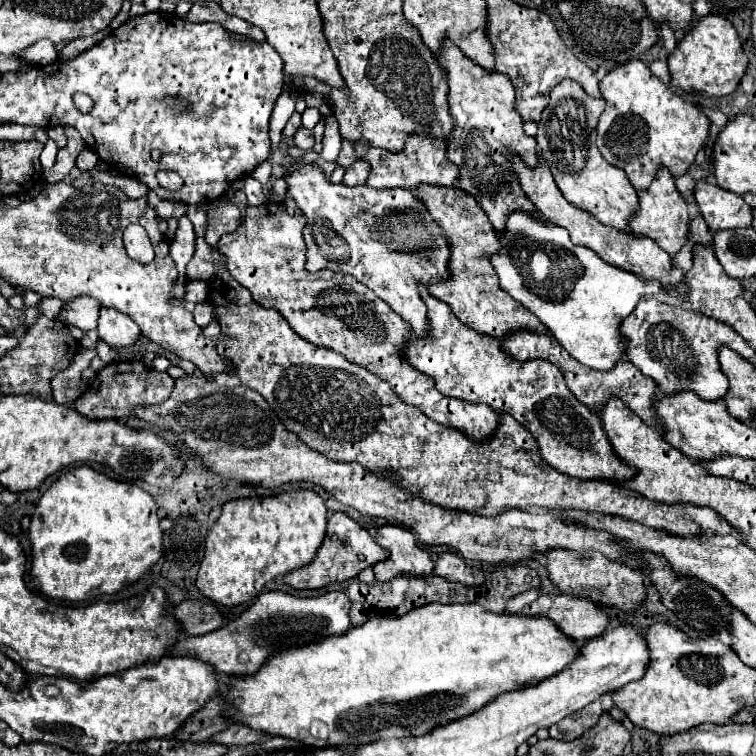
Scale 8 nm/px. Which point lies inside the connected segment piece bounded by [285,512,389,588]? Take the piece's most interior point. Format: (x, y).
(347, 549)

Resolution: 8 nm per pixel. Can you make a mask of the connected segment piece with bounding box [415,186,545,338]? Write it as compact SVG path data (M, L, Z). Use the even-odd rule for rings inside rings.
M417 186L417 198L419 202L427 208L427 212L433 216L437 226L443 226L443 232L447 236L449 244L449 278L429 284L427 288L431 294L449 304L453 314L473 328L475 332L493 336L493 338L503 338L507 332L515 328L527 328L527 330L537 330L545 332L545 326L529 312L525 310L519 302L515 302L507 292L499 288L497 274L489 262L491 254L499 248L499 240L495 236L495 230L485 214L483 208L479 208L479 202L471 198L465 190L459 190L457 186L443 188L443 186Z

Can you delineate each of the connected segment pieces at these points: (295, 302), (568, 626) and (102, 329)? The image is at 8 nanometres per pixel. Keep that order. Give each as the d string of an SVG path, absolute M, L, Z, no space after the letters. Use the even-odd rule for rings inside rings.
M269 202L247 206L245 222L239 230L223 235L217 244L219 252L227 258L231 276L251 292L255 302L279 310L289 326L311 344L327 346L343 354L349 362L359 364L389 382L403 402L419 406L431 420L441 422L443 426L455 426L473 440L485 440L491 436L499 424L497 412L483 404L471 404L439 394L433 378L427 378L427 374L421 374L401 358L401 346L407 340L407 322L403 322L399 314L349 274L305 270L305 216L289 216L283 204L267 204ZM325 296L333 298L331 306L317 304Z
M541 594L533 604L523 608L523 614L541 614L551 618L569 638L577 642L603 634L611 622L605 614L605 606L591 602L589 598L569 594Z
M113 308L99 310L97 330L99 330L99 338L117 352L133 348L141 336L139 326L129 316L121 314Z

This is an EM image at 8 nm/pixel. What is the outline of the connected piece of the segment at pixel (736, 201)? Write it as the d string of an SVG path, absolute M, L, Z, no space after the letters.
M699 180L693 194L711 232L751 226L751 206L747 206L739 194L727 192L715 184L709 184L707 180Z

